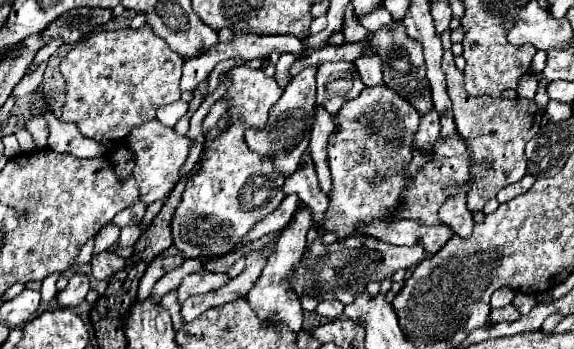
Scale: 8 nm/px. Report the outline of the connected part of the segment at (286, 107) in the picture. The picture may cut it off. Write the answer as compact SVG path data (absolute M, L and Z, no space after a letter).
M307 67L287 83L281 99L273 105L273 113L269 113L269 127L265 127L265 131L245 133L245 143L249 143L251 151L257 151L257 155L277 155L277 171L283 171L285 177L291 177L297 171L299 159L311 139L315 107L315 71L317 67Z

